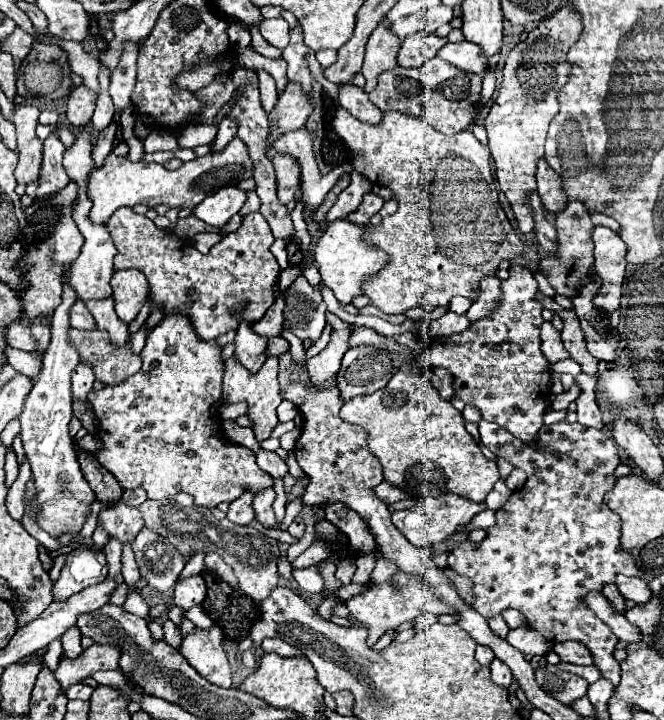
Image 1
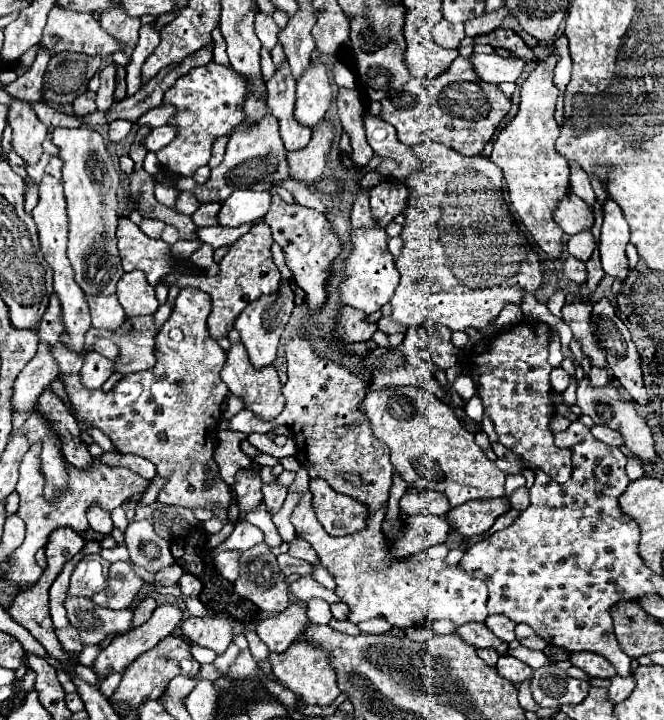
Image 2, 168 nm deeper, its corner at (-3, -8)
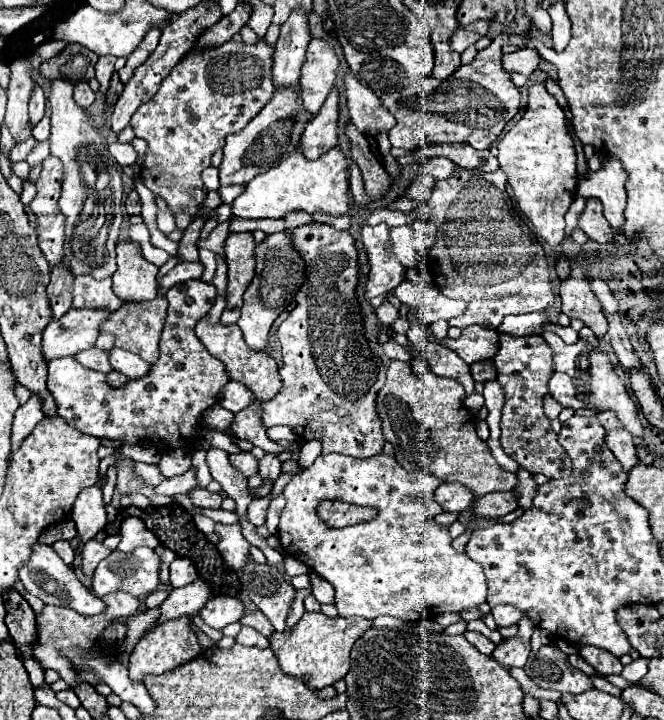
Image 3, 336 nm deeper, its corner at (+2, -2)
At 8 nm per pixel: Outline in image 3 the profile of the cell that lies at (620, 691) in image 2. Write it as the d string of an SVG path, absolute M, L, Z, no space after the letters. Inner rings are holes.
M640 657L640 659L636 659L636 661L632 661L630 665L624 667L622 677L628 679L628 681L640 681L646 673L648 673L648 659Z

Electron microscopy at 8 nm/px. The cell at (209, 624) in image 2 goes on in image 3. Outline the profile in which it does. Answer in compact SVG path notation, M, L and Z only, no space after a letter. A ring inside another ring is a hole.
M230 595L210 597L200 611L204 623L214 629L224 629L230 623L236 623L242 615L244 615L244 603L238 597Z

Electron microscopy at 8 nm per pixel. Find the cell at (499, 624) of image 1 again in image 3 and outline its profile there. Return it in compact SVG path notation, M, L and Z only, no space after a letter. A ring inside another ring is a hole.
M496 605L496 607L492 609L492 615L494 615L498 627L514 625L514 623L518 623L518 621L524 617L524 613L520 613L520 609L516 609L516 607L512 607L512 605Z

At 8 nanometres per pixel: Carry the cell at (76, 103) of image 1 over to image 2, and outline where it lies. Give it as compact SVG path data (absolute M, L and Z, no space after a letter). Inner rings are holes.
M85 91L83 95L79 95L75 101L73 101L73 109L75 109L75 115L77 117L85 117L89 113L95 113L97 107L95 107L95 93L91 91Z

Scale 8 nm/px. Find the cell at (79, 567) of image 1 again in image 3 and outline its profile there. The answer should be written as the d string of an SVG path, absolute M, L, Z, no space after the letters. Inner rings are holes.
M96 539L86 541L82 547L82 569L84 569L84 573L92 575L94 569L98 567L98 563L108 557L108 553L112 553L112 551L104 543L100 543Z

